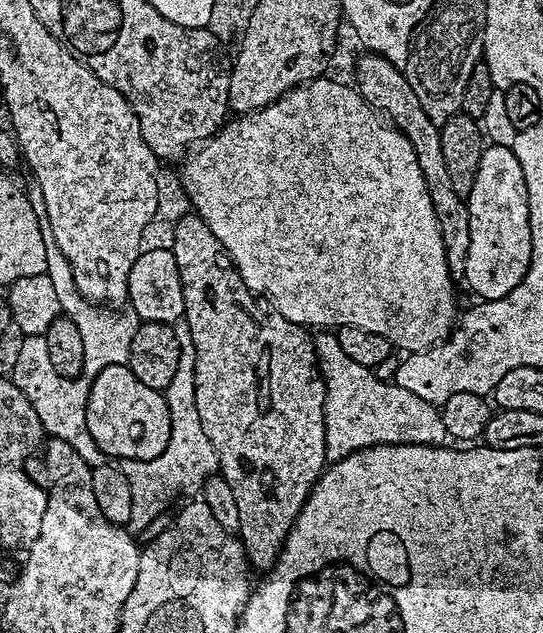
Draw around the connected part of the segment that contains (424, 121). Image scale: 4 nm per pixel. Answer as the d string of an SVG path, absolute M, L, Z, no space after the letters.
M363 52L355 62L354 85L359 94L371 107L382 112L407 139L413 144L413 152L417 152L417 164L421 164L421 176L425 176L425 184L429 188L429 200L433 200L433 212L437 212L437 224L441 228L441 240L445 244L445 260L449 264L451 277L459 280L465 272L465 260L469 260L469 212L467 203L457 192L453 192L453 184L449 181L449 171L445 169L445 156L441 153L440 127L425 116L425 108L421 108L421 100L417 100L417 92L413 92L413 84L409 84L406 73L393 65L388 58L379 54Z

